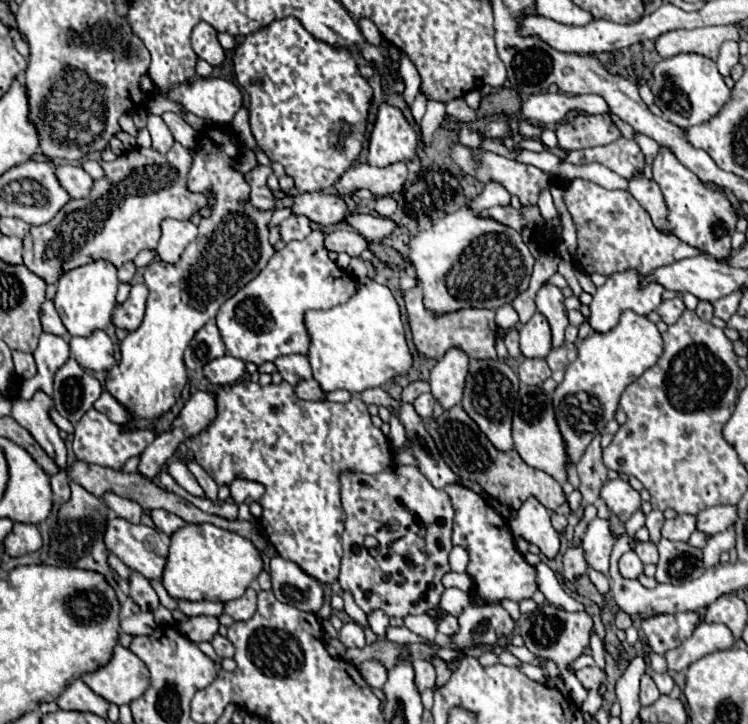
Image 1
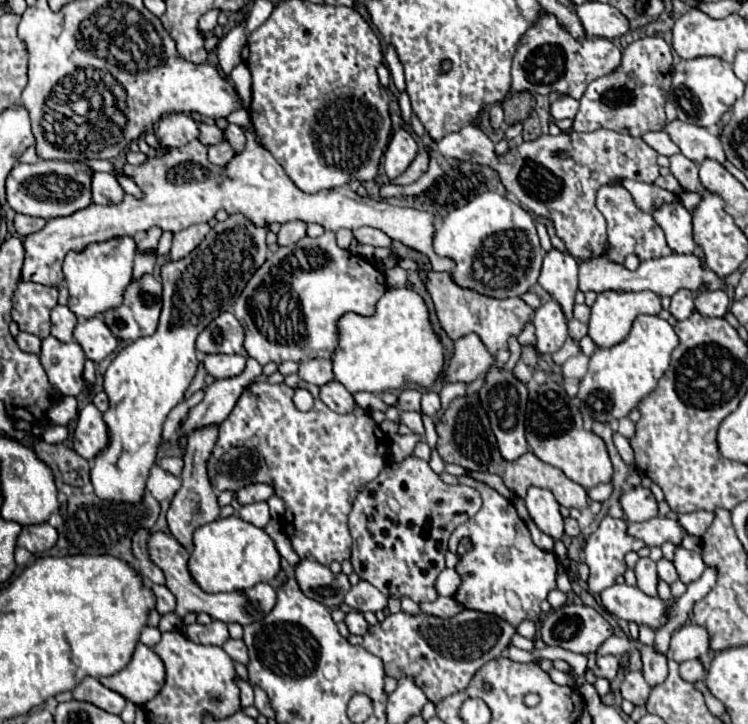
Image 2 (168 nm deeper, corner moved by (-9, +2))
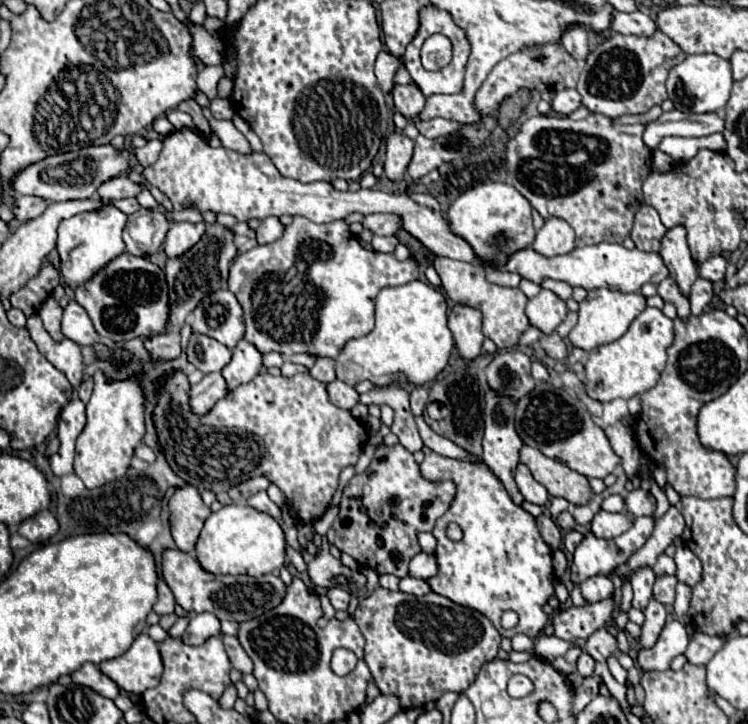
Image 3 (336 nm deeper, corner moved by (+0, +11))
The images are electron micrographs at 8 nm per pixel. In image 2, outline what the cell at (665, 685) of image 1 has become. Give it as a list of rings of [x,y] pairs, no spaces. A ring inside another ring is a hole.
[[[700,660],[682,662],[682,664],[680,664],[680,678],[682,678],[682,680],[686,680],[686,682],[704,680],[704,668],[702,668]]]

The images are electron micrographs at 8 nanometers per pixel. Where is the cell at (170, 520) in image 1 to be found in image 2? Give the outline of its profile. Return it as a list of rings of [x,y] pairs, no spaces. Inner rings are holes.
[[[210,426],[210,428],[204,428],[204,430],[196,430],[190,438],[188,438],[188,444],[186,444],[186,454],[184,454],[184,472],[182,472],[182,488],[176,492],[168,512],[166,512],[166,518],[168,518],[168,528],[172,532],[172,536],[188,550],[192,552],[192,534],[198,526],[204,526],[208,522],[214,522],[218,518],[218,512],[220,512],[220,506],[218,506],[218,500],[216,500],[216,494],[212,490],[212,484],[208,480],[208,474],[206,474],[206,464],[208,464],[208,458],[214,450],[214,444],[216,444],[216,436],[218,436],[218,426]]]

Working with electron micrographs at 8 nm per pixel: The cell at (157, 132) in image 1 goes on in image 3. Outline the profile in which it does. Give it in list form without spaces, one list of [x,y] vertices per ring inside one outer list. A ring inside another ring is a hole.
[[[171,109],[167,111],[167,119],[175,125],[175,129],[191,129],[193,127],[193,121],[187,113],[179,111],[179,109]]]

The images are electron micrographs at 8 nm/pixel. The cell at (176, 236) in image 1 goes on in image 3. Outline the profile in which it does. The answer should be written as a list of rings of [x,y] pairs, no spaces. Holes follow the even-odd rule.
[[[173,223],[167,239],[165,239],[165,253],[167,257],[181,257],[181,253],[189,251],[205,233],[205,223],[193,225],[193,223]]]

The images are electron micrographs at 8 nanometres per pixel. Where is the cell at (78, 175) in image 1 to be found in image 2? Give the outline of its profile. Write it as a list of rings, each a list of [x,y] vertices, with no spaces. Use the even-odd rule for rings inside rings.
[[[94,172],[92,174],[92,202],[94,204],[116,204],[124,196],[122,186],[112,174]]]

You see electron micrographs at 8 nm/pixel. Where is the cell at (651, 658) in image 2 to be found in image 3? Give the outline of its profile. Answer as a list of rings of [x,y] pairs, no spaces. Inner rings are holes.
[[[651,599],[643,613],[645,613],[645,623],[641,627],[643,631],[641,631],[639,645],[641,647],[653,647],[657,637],[659,637],[659,633],[661,633],[661,629],[663,629],[663,625],[665,625],[665,617],[667,617],[665,605],[659,603],[657,599]]]

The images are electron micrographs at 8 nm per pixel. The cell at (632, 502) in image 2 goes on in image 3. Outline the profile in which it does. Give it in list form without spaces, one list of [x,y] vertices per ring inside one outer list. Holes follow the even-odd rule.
[[[633,489],[631,493],[627,493],[625,503],[627,503],[627,511],[635,517],[641,517],[641,515],[651,517],[655,511],[655,499],[651,497],[649,491],[643,491],[643,489]]]

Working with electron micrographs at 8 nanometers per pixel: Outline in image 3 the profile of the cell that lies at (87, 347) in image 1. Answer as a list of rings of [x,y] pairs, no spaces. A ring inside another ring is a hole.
[[[69,301],[67,307],[63,309],[61,331],[65,337],[69,337],[71,341],[75,341],[81,347],[101,341],[101,337],[93,329],[93,323],[91,323],[87,311],[77,301]]]

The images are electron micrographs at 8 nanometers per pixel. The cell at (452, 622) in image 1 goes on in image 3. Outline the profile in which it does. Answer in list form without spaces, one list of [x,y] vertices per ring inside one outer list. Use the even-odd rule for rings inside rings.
[[[403,577],[399,581],[399,589],[403,593],[411,593],[411,595],[427,595],[431,591],[423,579],[415,579],[415,577]]]

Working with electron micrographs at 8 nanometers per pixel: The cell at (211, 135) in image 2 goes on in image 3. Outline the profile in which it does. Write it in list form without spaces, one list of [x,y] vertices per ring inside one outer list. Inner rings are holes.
[[[205,107],[203,109],[203,113],[205,113],[205,117],[209,119],[209,123],[211,123],[211,129],[217,133],[217,137],[221,139],[221,143],[223,143],[223,147],[227,147],[227,149],[233,149],[233,151],[237,151],[237,153],[243,153],[243,155],[249,155],[249,153],[253,153],[251,151],[251,147],[249,147],[249,141],[235,129],[235,125],[231,123],[231,121],[219,121],[219,119],[215,119],[215,117],[211,117],[211,111]]]

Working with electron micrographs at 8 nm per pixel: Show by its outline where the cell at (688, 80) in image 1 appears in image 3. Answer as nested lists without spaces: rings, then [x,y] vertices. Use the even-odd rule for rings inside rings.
[[[687,55],[685,61],[671,69],[667,79],[667,93],[675,103],[675,109],[681,109],[685,113],[707,113],[725,107],[729,101],[731,85],[731,63],[727,59],[717,55]]]

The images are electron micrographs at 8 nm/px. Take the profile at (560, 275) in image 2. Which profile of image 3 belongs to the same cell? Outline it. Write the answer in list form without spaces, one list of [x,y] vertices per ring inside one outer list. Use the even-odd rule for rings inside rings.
[[[559,217],[545,219],[545,225],[537,231],[533,249],[545,257],[555,257],[569,253],[575,247],[575,233],[567,221]]]

